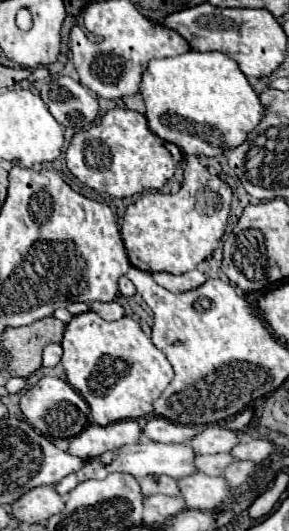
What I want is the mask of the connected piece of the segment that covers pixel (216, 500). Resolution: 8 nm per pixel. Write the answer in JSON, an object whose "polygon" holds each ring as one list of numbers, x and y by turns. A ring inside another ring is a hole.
{"polygon":[[193,473,177,481,181,497,189,509,209,511,223,503,229,495,229,487,225,485,223,477,209,477,203,473]]}

